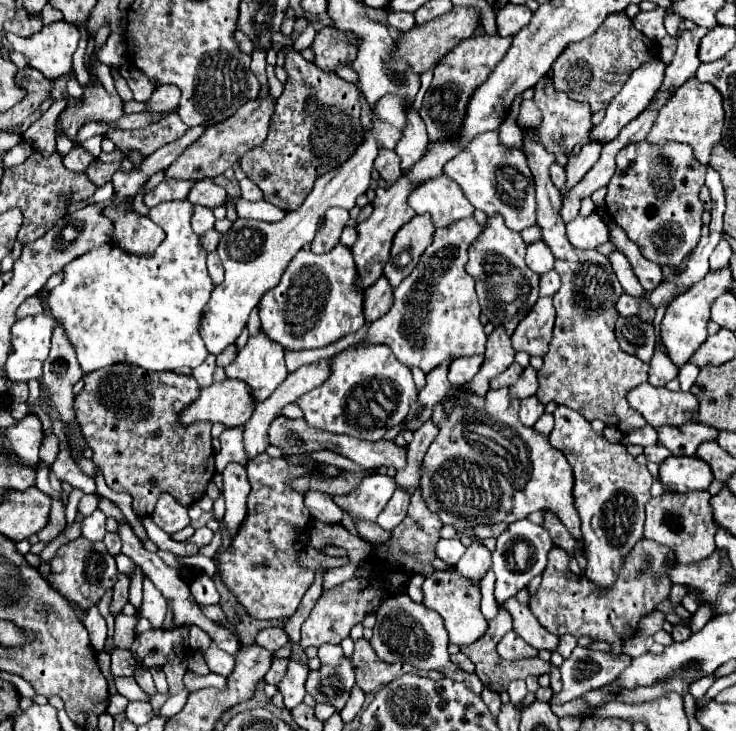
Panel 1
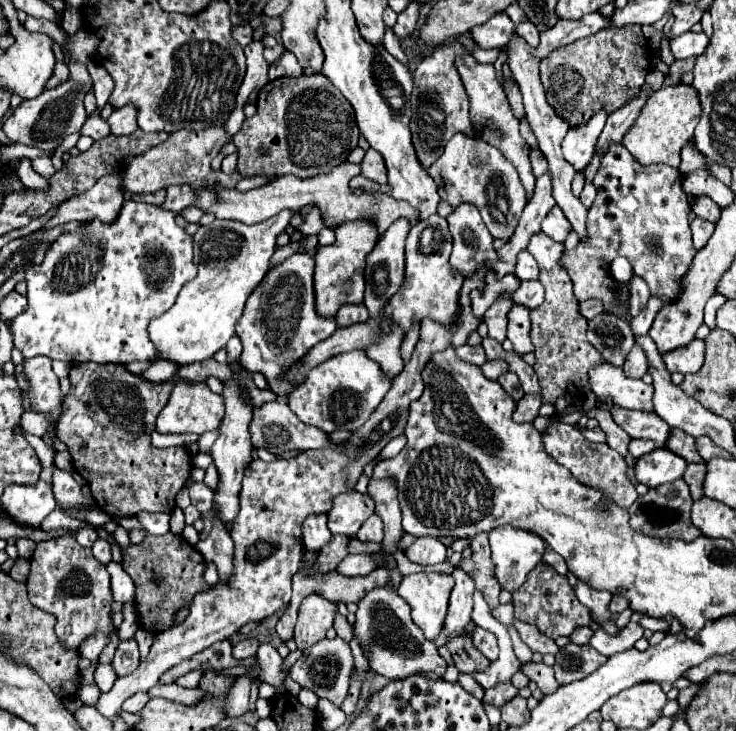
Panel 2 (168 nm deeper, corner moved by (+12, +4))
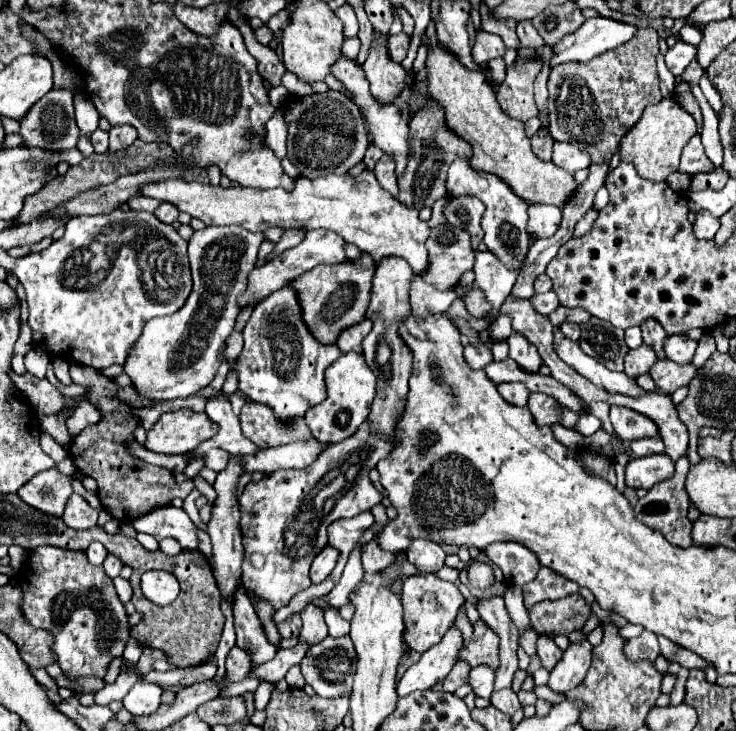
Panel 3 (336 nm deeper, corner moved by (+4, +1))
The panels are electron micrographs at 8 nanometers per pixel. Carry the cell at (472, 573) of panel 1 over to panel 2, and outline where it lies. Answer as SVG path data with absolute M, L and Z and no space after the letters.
M456 567L452 571L452 577L456 579L456 585L450 595L450 609L448 609L448 617L444 623L444 633L440 635L440 639L434 641L436 647L442 647L448 641L448 637L460 633L472 615L472 593L474 593L472 575L460 567Z

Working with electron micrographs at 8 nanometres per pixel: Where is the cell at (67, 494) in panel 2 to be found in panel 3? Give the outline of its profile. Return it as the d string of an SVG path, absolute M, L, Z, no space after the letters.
M74 494L72 500L66 504L64 522L74 530L88 530L98 524L98 512L82 496Z

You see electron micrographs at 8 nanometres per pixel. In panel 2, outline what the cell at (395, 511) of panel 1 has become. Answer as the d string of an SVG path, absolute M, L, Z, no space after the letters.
M372 513L366 521L364 521L364 525L360 527L360 531L356 533L356 537L360 539L360 541L372 541L372 543L378 543L378 541L382 541L382 521L380 521L380 517L376 515L376 513Z

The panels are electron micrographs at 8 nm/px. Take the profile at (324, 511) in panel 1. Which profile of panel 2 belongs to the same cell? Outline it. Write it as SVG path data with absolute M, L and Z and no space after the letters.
M312 513L302 523L304 545L308 551L320 551L332 537L328 529L328 515L326 513Z

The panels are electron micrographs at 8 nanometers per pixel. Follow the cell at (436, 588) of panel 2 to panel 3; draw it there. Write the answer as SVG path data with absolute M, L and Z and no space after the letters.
M414 574L402 584L402 606L404 606L404 642L414 652L426 652L430 646L438 644L442 636L450 630L458 608L464 604L462 592L436 574Z

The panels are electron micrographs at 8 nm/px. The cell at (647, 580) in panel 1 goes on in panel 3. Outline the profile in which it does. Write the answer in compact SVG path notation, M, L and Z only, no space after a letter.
M572 594L560 600L544 600L530 610L532 628L540 634L556 632L568 636L572 630L582 630L588 620L588 606L580 594Z

